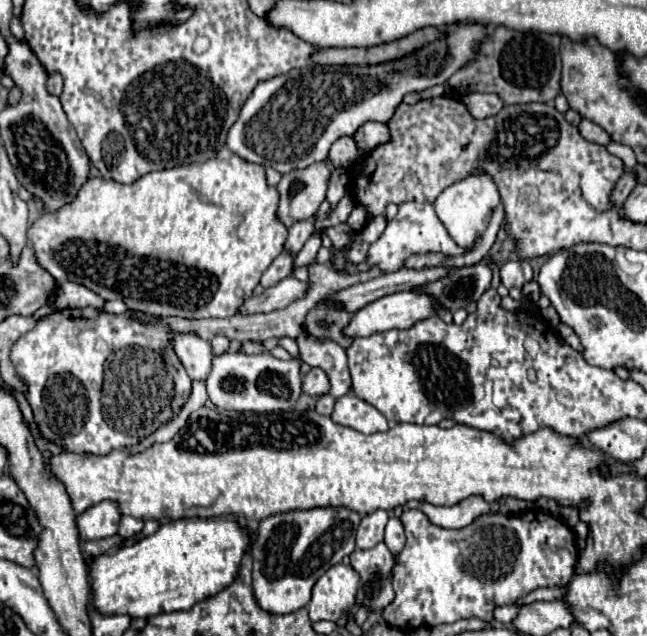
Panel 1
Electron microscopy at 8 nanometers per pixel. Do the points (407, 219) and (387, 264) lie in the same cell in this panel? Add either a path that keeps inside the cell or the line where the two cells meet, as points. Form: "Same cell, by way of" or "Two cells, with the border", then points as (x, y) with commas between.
Same cell, by way of (391, 263)

